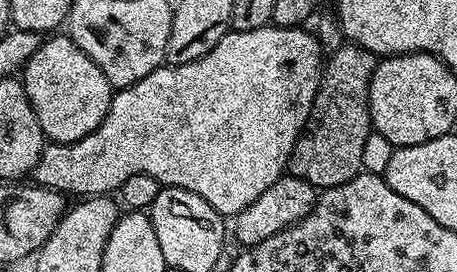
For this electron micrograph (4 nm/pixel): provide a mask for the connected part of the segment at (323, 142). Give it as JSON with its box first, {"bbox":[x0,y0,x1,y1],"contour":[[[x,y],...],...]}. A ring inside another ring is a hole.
{"bbox":[287,44,376,191],"contour":[[[344,44],[324,61],[309,120],[287,162],[290,177],[305,180],[324,191],[353,180],[363,170],[365,140],[373,131],[369,88],[376,61],[376,55],[354,44]]]}

